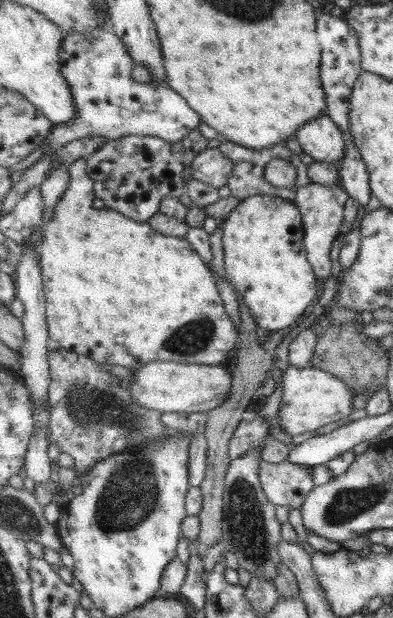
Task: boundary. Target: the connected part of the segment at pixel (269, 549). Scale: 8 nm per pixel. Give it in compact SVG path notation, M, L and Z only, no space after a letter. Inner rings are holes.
M251 449L245 456L233 461L226 480L223 539L228 542L228 549L234 552L239 566L248 570L252 576L261 575L270 582L279 575L279 565L283 563L280 554L281 539L283 539L283 523L277 517L277 505L268 497L261 480L261 462L264 461L263 449Z

